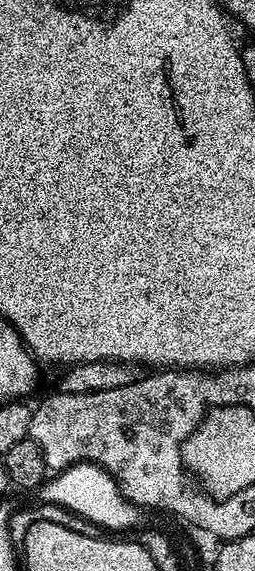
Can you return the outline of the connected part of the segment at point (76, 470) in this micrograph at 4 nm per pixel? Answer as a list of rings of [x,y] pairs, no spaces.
[[[74,464],[47,479],[38,495],[50,504],[62,507],[110,530],[126,530],[134,527],[142,515],[141,509],[131,503],[118,488],[113,476],[94,464]]]

